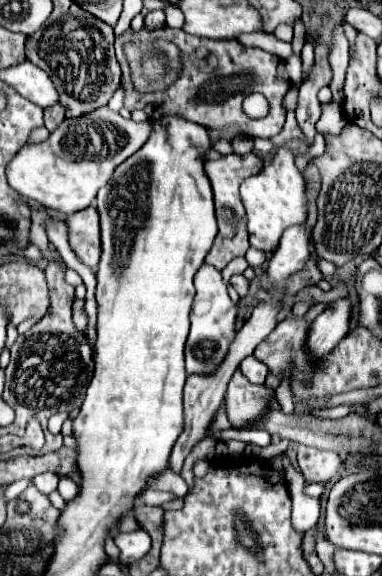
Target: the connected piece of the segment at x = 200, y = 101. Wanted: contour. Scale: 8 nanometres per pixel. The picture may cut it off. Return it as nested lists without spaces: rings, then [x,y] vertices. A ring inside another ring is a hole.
[[[221,40],[221,50],[223,52],[223,62],[221,58],[217,58],[217,66],[213,66],[211,62],[209,64],[189,64],[185,68],[193,70],[193,74],[181,74],[181,78],[169,86],[165,92],[155,92],[155,94],[139,94],[133,90],[133,84],[131,82],[123,82],[123,90],[125,90],[125,108],[127,110],[143,110],[149,120],[157,120],[161,116],[181,116],[185,120],[191,120],[191,122],[197,122],[205,128],[225,128],[227,124],[231,122],[237,122],[243,130],[245,130],[245,136],[259,136],[259,138],[271,138],[271,136],[277,136],[281,130],[283,130],[283,124],[285,124],[285,110],[283,110],[283,96],[287,94],[289,86],[291,86],[291,80],[285,72],[285,62],[261,48],[247,48],[247,46],[241,46],[237,40]],[[253,92],[261,92],[267,102],[269,102],[269,114],[261,120],[251,120],[243,110],[241,110],[241,102],[247,94],[253,94]]]

